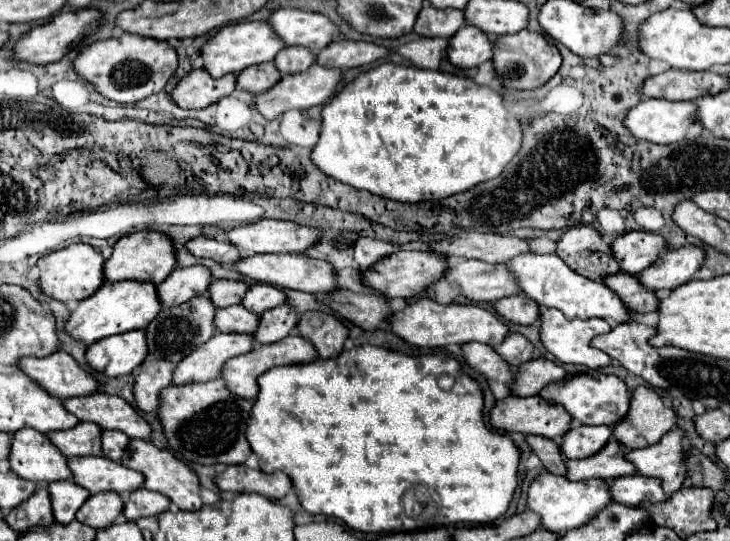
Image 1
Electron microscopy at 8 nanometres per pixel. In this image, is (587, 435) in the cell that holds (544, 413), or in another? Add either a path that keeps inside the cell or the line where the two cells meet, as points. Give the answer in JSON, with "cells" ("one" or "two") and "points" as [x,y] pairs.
{"cells":"two","points":[[559,444],[562,440],[562,437],[572,428],[573,424]]}

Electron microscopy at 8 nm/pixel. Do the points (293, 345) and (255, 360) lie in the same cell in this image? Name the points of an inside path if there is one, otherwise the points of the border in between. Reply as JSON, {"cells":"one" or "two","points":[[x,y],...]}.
{"cells":"one","points":[[273,350]]}

